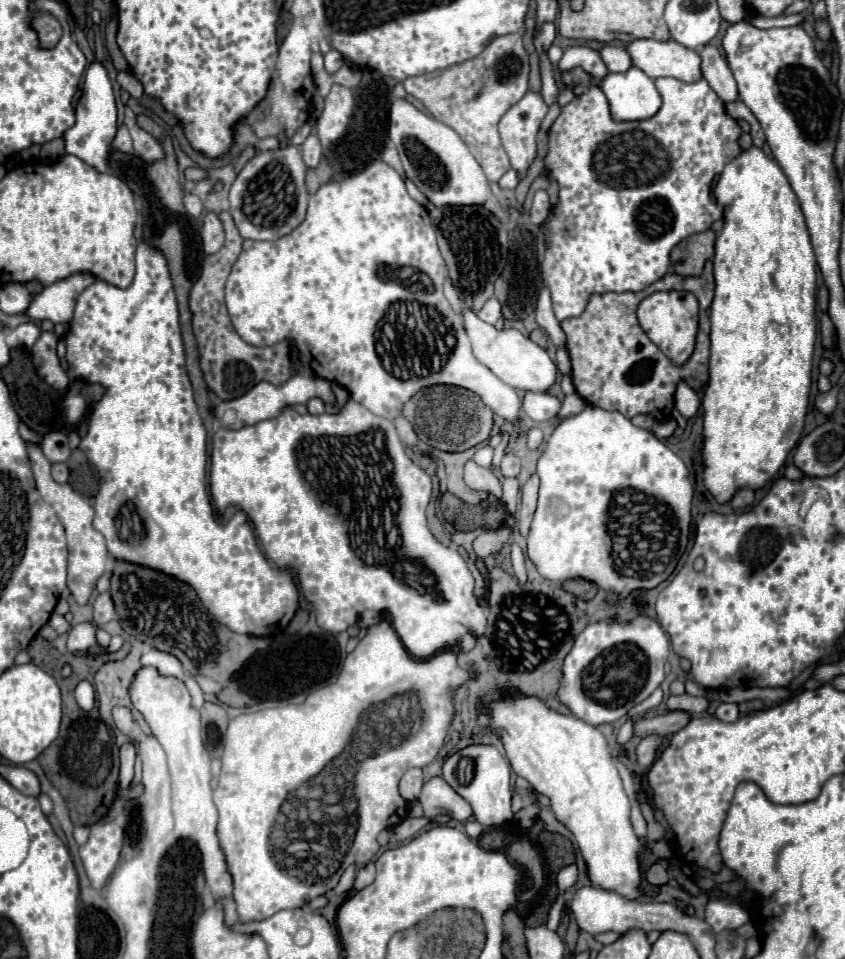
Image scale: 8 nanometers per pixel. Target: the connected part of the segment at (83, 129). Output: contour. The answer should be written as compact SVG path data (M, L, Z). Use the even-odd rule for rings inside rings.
M92 61L86 67L82 95L76 103L76 123L64 133L66 153L76 155L78 159L88 163L96 171L104 173L108 171L108 155L110 155L110 145L116 137L116 131L118 131L118 109L116 109L116 99L114 99L110 77L102 63Z

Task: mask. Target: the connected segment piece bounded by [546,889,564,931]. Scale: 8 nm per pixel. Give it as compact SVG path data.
M560 890L558 897L554 901L555 903L552 904L549 913L548 919L546 922L546 926L553 931L556 931L560 925L561 917L562 917L562 910L564 907L564 898L563 898L563 891Z

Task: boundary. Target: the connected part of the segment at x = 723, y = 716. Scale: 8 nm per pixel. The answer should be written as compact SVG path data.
M722 703L716 709L716 717L724 723L732 723L738 719L738 705L736 703Z

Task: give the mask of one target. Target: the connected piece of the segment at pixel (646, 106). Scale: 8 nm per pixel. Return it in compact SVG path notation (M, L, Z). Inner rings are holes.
M638 67L626 73L608 73L600 87L604 89L610 113L616 121L642 121L656 115L662 105L654 81Z

